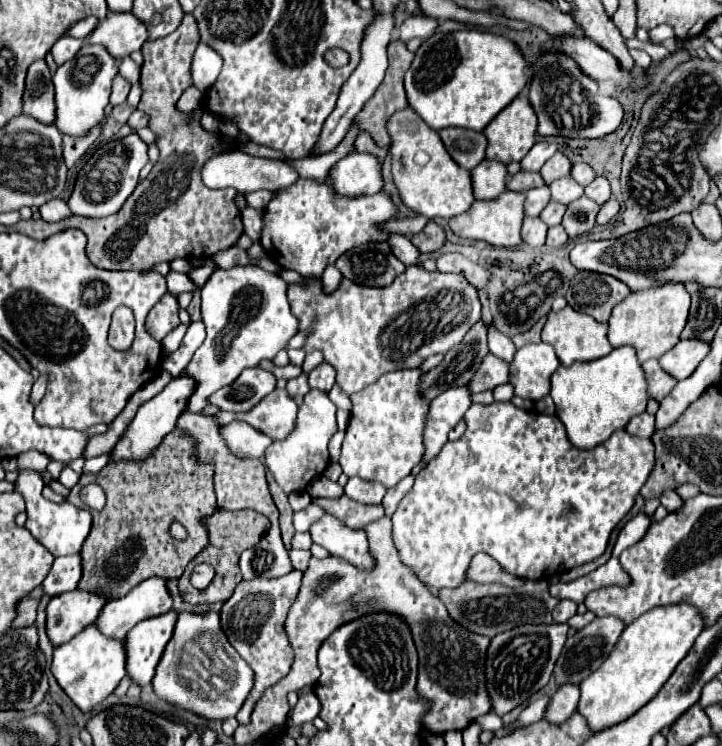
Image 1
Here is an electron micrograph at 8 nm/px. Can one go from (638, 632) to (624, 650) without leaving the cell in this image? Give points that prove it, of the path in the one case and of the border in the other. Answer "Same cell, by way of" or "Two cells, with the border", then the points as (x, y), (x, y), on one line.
Same cell, by way of (627, 652)

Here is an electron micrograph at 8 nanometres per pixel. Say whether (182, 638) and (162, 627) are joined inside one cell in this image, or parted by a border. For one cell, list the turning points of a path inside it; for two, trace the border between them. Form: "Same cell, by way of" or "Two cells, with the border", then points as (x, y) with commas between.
Two cells, with the border (151, 683), (167, 642), (169, 642), (173, 635), (178, 613)

